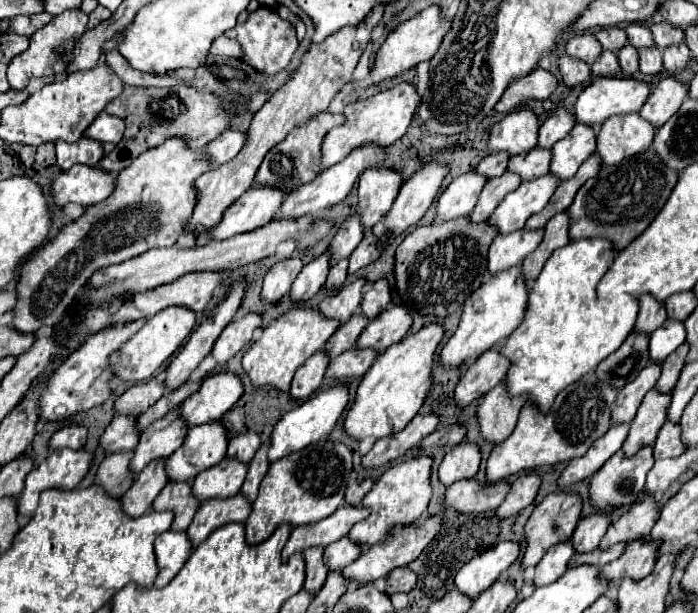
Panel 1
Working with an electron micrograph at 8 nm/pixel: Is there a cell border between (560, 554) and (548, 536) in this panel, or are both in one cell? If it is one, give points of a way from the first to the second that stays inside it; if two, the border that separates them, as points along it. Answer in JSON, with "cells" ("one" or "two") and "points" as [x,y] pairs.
{"cells":"two","points":[[535,567],[537,566],[537,563],[539,563],[539,561],[541,561],[541,559],[555,545],[570,540]]}

